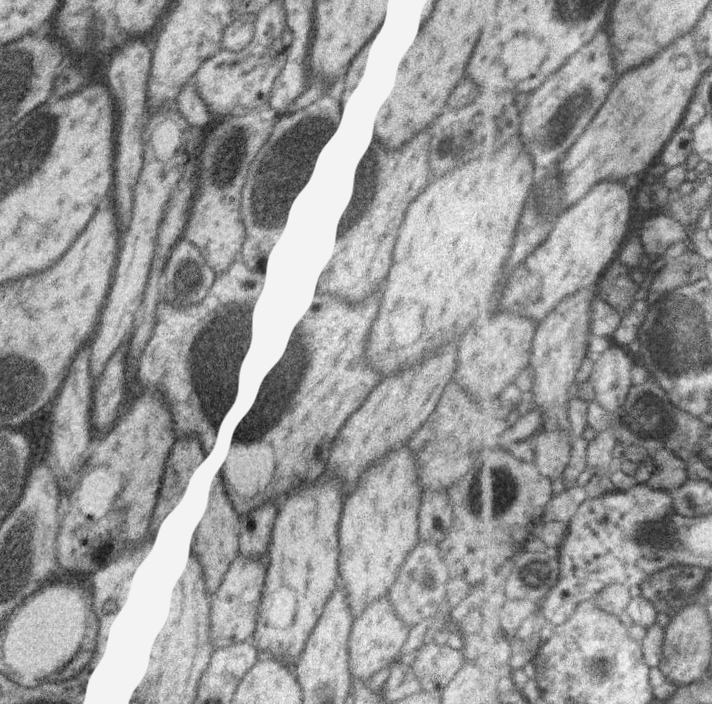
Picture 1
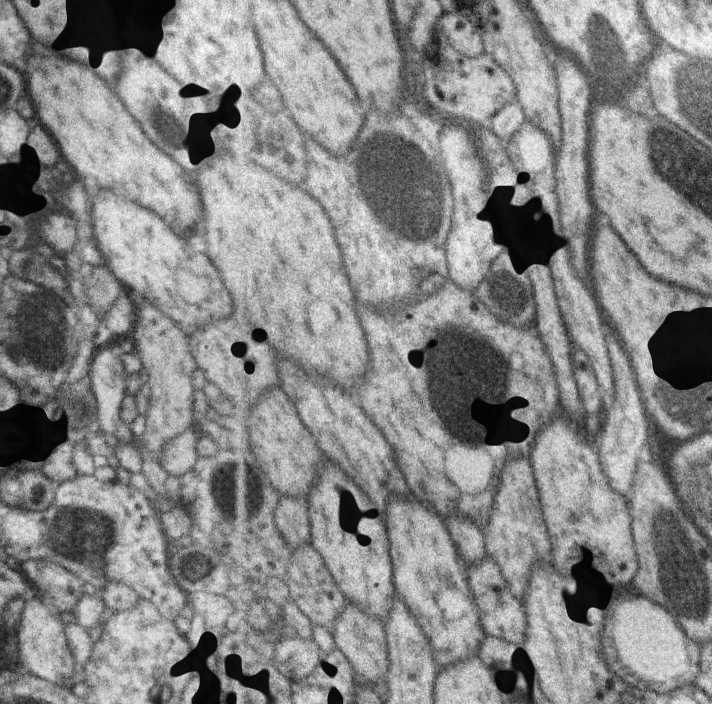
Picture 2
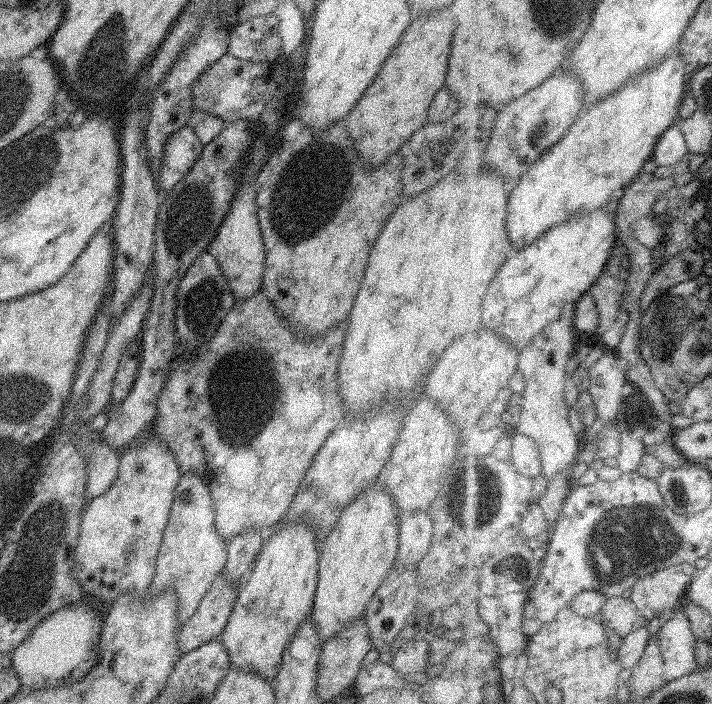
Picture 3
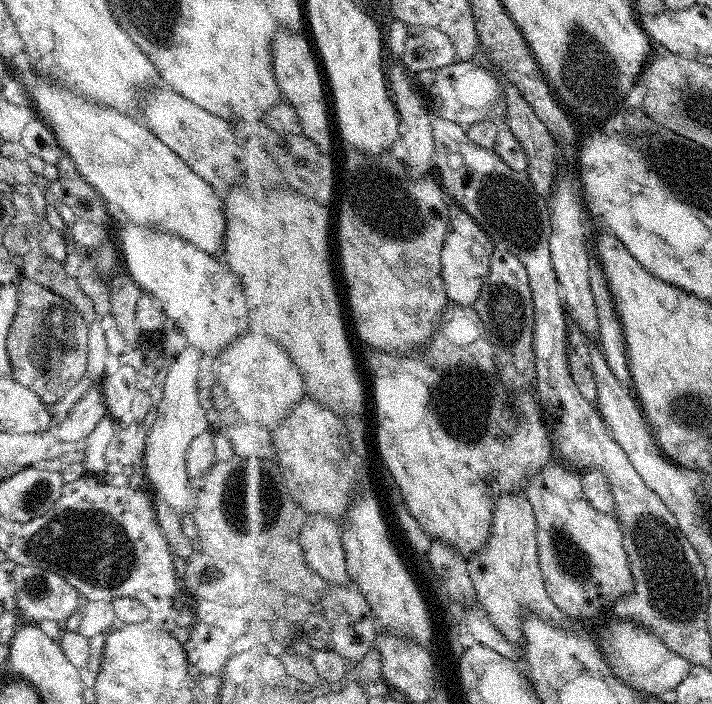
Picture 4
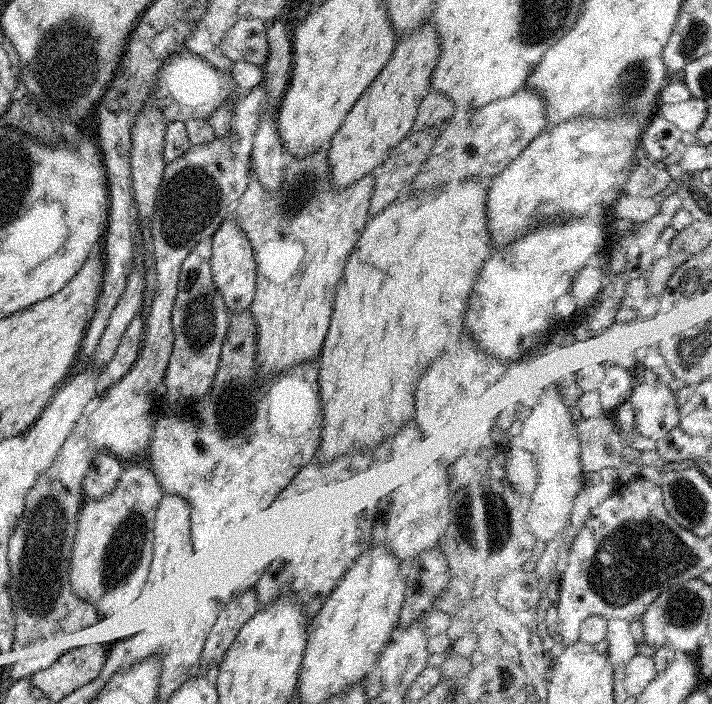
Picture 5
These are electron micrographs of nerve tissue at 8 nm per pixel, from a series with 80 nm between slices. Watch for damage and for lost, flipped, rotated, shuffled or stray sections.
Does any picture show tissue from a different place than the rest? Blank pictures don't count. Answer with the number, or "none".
none

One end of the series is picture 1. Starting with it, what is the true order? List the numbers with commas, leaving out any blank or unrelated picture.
1, 2, 3, 4, 5

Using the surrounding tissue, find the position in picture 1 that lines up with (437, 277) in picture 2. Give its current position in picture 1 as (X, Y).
(251, 267)

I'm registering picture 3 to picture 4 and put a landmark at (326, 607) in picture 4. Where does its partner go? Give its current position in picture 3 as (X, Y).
(408, 604)

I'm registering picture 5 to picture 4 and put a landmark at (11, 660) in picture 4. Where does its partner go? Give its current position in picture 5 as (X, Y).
(702, 681)

